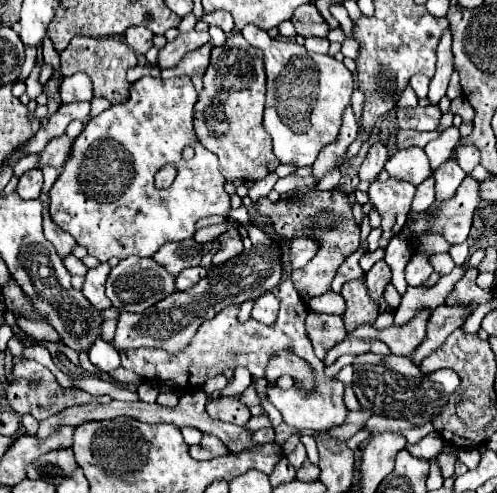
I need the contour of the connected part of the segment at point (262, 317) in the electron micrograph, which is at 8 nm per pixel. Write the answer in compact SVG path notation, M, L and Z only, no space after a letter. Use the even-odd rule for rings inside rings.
M265 293L255 301L251 317L271 327L277 321L277 313L279 313L279 299L273 293Z

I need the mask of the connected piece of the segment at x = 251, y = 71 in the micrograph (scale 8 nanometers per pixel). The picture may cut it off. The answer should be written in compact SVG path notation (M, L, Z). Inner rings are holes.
M239 33L231 35L223 47L213 47L211 65L203 75L203 93L195 103L197 139L219 157L219 169L227 181L259 181L279 165L271 149L271 137L261 125L263 105L263 53L251 47Z

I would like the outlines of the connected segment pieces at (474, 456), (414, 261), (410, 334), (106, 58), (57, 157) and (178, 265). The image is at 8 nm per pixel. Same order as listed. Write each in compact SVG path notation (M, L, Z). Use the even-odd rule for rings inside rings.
M461 449L459 461L465 463L469 469L475 469L479 465L479 451L477 449Z
M417 253L417 255L411 257L411 261L409 261L407 269L405 269L405 279L407 279L407 283L411 287L423 285L425 283L425 273L433 273L427 257L429 257L429 253L427 255L425 253Z
M421 311L415 319L411 319L403 327L389 327L385 331L375 331L371 325L361 325L355 331L349 333L349 337L357 339L381 339L387 343L393 355L407 355L411 357L415 349L423 343L425 337L425 325L427 325L427 311Z
M75 35L71 39L71 43L61 51L63 75L73 75L77 71L87 73L93 81L95 97L105 97L111 103L125 103L129 99L129 81L125 79L125 73L129 67L135 67L135 65L137 65L135 51L117 39L99 39L99 37Z
M63 133L61 137L55 137L47 143L47 147L41 153L41 167L43 165L53 165L53 167L61 167L71 151L71 139Z
M195 239L167 243L163 245L163 249L159 249L159 253L155 253L153 259L159 261L159 265L163 265L165 269L171 269L171 273L179 275L187 267L201 265L203 247Z

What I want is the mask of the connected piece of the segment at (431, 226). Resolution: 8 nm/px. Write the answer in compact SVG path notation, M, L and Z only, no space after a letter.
M467 175L465 179L463 179L463 183L461 183L461 187L459 187L459 193L451 199L451 201L445 201L439 209L437 209L437 215L435 215L435 219L427 219L429 217L429 211L425 211L425 213L409 213L409 219L413 221L413 223L407 223L405 225L405 229L403 229L403 233L407 235L407 233L423 233L423 231L439 231L443 237L447 237L447 241L449 243L463 243L467 237L469 237L469 229L471 229L471 223L473 223L473 213L475 213L475 209L479 207L479 203L481 203L481 197L479 197L479 181L477 179L473 179L471 175Z

